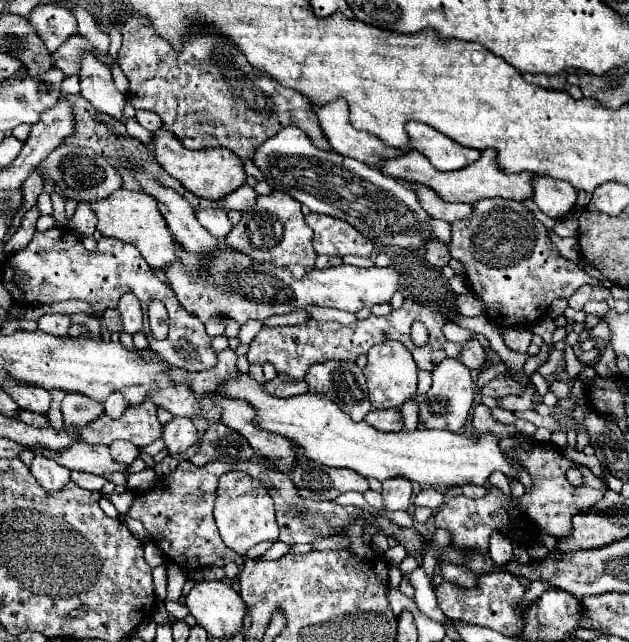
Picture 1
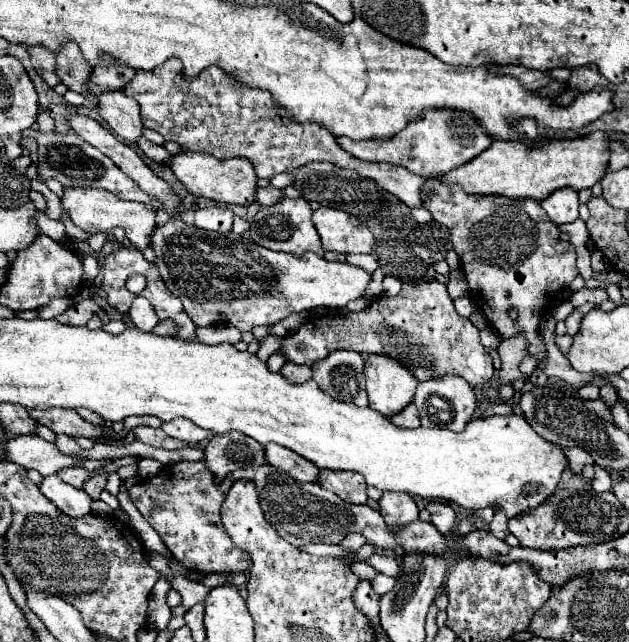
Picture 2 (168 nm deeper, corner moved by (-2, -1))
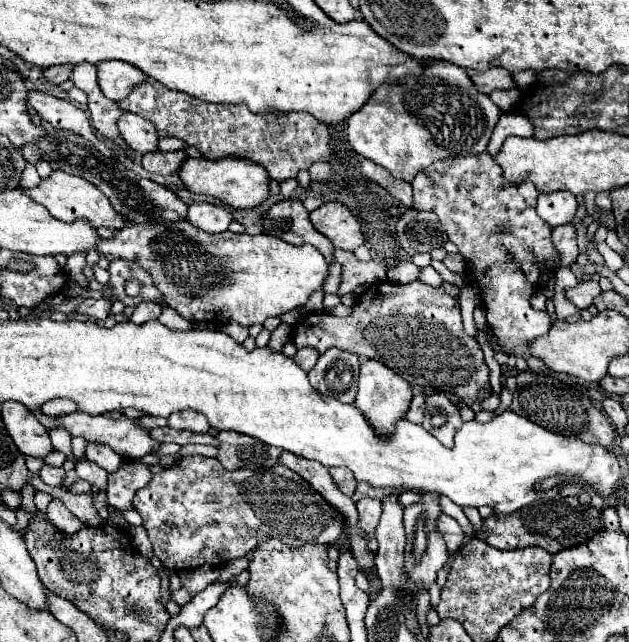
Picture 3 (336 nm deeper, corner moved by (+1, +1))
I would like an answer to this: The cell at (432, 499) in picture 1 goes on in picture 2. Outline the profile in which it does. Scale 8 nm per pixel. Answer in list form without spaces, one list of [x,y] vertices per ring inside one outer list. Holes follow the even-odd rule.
[[[427,502],[425,506],[429,512],[431,512],[431,522],[435,524],[437,530],[441,530],[441,534],[449,534],[453,530],[453,524],[455,524],[455,512],[453,508],[447,504],[447,502]]]

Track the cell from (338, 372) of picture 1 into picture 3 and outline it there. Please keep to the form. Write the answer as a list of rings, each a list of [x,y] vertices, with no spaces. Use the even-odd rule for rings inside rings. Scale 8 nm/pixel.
[[[338,348],[326,350],[316,366],[308,372],[308,380],[320,394],[332,396],[344,404],[352,404],[356,396],[360,362],[358,356]]]

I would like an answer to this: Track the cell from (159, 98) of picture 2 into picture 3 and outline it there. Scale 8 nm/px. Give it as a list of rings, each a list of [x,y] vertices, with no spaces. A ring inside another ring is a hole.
[[[146,80],[136,86],[128,96],[128,110],[150,120],[160,136],[176,136],[188,146],[196,146],[208,160],[240,156],[262,164],[276,182],[296,178],[298,170],[310,168],[314,162],[330,160],[328,126],[306,112],[286,112],[286,116],[272,116],[272,112],[254,114],[244,103],[208,104],[184,92],[170,90],[158,84],[158,80]]]

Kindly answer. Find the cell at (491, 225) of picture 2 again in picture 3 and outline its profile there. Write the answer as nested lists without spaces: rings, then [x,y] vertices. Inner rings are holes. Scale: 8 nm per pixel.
[[[482,152],[476,156],[456,156],[450,160],[438,160],[438,164],[432,164],[430,168],[418,172],[418,176],[412,180],[412,190],[414,190],[412,208],[434,212],[442,226],[446,228],[448,240],[454,242],[460,254],[464,256],[468,264],[468,278],[480,290],[488,326],[498,336],[500,344],[506,348],[506,352],[528,358],[530,352],[526,352],[526,344],[542,336],[542,332],[546,332],[546,328],[550,328],[552,324],[546,311],[539,311],[530,306],[530,296],[540,284],[542,270],[558,268],[556,260],[558,256],[550,240],[552,228],[536,214],[538,190],[534,188],[534,184],[532,182],[510,184],[504,178],[504,172],[498,166],[498,162],[492,160],[488,152]]]

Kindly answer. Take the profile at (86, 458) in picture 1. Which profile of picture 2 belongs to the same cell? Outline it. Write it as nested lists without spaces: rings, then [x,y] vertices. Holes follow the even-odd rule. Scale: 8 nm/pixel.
[[[37,434],[11,438],[5,444],[5,460],[23,468],[35,468],[41,472],[41,476],[49,476],[83,462],[83,458],[63,454],[53,442],[47,442]]]

